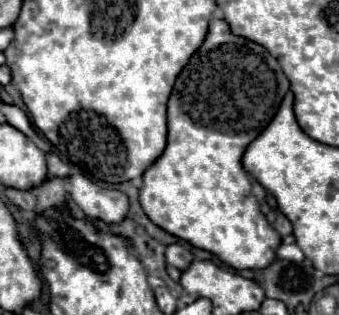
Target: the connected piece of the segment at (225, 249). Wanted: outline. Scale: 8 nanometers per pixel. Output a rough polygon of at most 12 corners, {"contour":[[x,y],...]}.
{"contour":[[211,19],[139,203],[235,269],[281,237],[241,165],[289,81]]}

